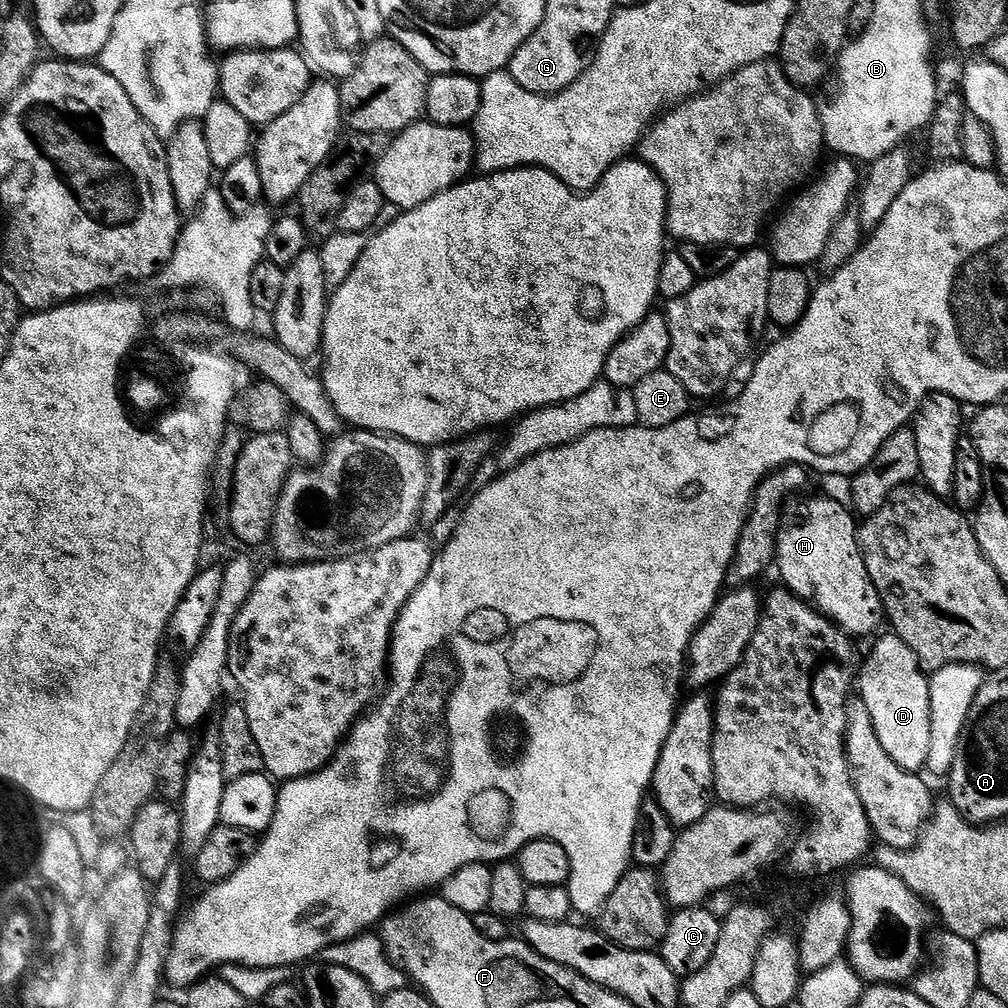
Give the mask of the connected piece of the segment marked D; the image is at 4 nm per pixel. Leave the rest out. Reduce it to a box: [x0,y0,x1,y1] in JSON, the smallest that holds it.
[858,634,930,773]

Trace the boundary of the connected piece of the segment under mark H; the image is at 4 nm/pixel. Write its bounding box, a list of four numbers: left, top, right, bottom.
[774,496,886,638]

